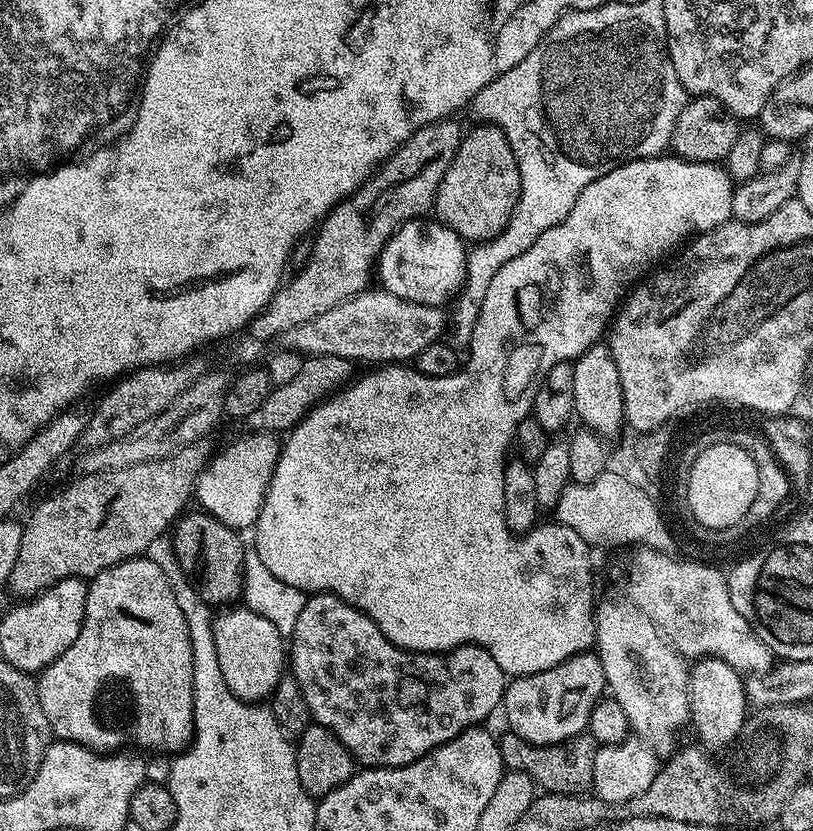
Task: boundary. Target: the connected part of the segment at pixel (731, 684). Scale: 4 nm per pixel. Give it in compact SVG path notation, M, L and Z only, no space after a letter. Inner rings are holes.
M700 658L691 665L688 674L690 690L691 727L696 727L700 735L699 743L705 749L724 748L727 744L735 745L740 739L744 721L750 715L748 695L744 692L745 677L721 660ZM696 664L696 665L695 665Z

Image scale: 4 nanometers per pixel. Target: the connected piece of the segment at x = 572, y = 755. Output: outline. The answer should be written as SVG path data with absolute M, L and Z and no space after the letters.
M504 730L504 733L499 733L498 739L505 769L509 772L530 774L532 781L545 793L557 792L583 796L591 789L594 778L594 758L598 747L592 736L581 734L563 740L560 744L531 744L518 738L518 734Z

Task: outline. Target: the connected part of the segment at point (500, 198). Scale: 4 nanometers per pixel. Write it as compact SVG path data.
M484 122L479 126L461 139L458 154L454 154L454 162L450 162L450 170L438 186L434 205L435 215L465 242L495 238L510 222L520 197L518 162L506 134L494 124Z

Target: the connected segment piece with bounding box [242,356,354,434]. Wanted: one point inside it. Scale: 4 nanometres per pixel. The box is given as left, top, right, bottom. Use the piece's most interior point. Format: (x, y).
(321, 376)

